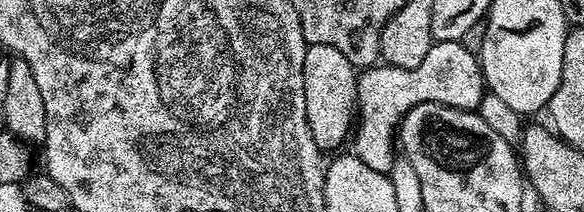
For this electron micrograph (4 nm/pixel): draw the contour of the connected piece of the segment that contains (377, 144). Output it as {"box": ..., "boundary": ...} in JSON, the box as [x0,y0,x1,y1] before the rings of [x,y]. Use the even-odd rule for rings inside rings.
{"box":[354,40,485,173],"boundary":[[[458,40],[433,42],[426,58],[413,68],[394,68],[385,62],[365,68],[356,77],[358,119],[354,124],[354,155],[366,162],[370,170],[391,173],[394,163],[394,137],[401,120],[411,108],[434,102],[458,110],[476,110],[479,109],[480,99],[484,97],[485,91],[484,75],[477,53],[466,50],[466,46],[462,46]]]}

